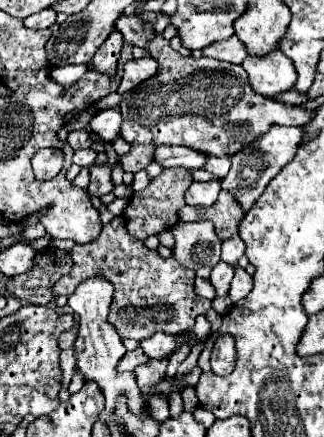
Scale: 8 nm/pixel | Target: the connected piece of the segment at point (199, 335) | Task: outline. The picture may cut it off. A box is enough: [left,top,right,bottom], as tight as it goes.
[192,314,210,344]

